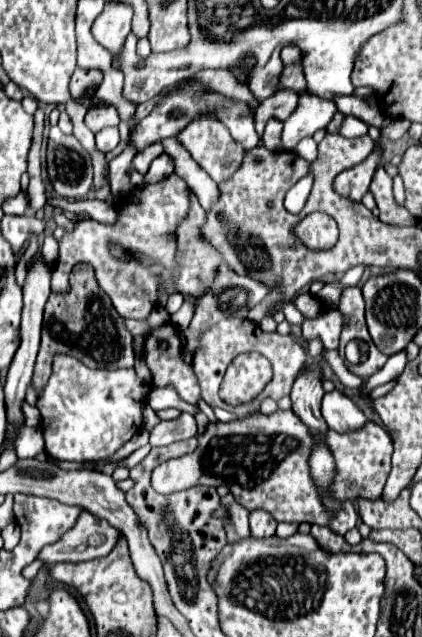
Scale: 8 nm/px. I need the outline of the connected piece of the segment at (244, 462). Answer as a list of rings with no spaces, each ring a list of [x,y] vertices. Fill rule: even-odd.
[[[292,411],[252,415],[230,423],[210,423],[206,433],[198,435],[198,449],[194,453],[170,459],[152,471],[152,487],[162,495],[170,495],[194,485],[228,485],[234,499],[248,513],[262,509],[278,523],[326,525],[328,513],[324,513],[324,505],[320,505],[320,497],[308,477],[310,447],[312,439]]]

